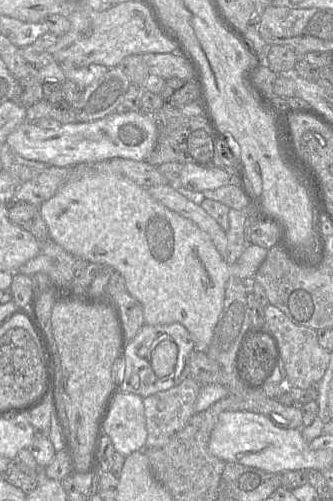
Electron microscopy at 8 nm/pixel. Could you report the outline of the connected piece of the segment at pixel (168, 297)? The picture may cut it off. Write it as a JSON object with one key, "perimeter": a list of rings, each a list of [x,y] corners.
{"perimeter":[[[109,161],[77,165],[73,170],[73,177],[38,207],[48,228],[50,240],[89,263],[112,267],[123,276],[128,293],[142,305],[145,324],[180,323],[190,333],[196,351],[205,352],[212,341],[223,308],[228,279],[253,278],[268,250],[249,244],[234,264],[228,264],[204,231],[152,198],[147,188],[115,173],[110,168]]]}

